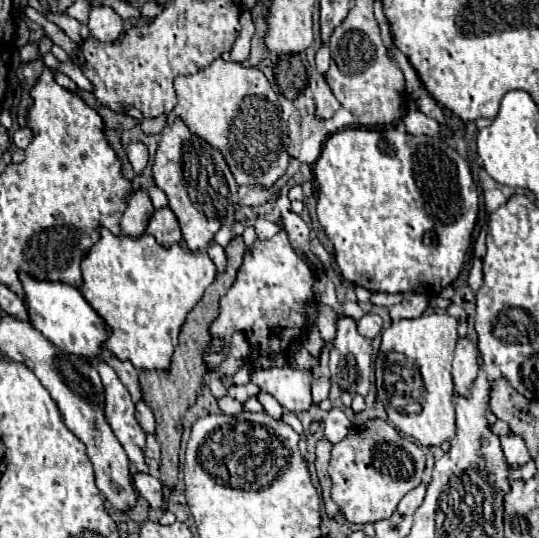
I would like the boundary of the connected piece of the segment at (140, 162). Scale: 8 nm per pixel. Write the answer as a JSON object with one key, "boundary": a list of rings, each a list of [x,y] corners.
{"boundary":[[[130,141],[128,147],[126,147],[126,153],[128,153],[128,159],[134,167],[134,171],[142,171],[148,163],[148,147],[144,143],[138,143],[138,141]]]}

